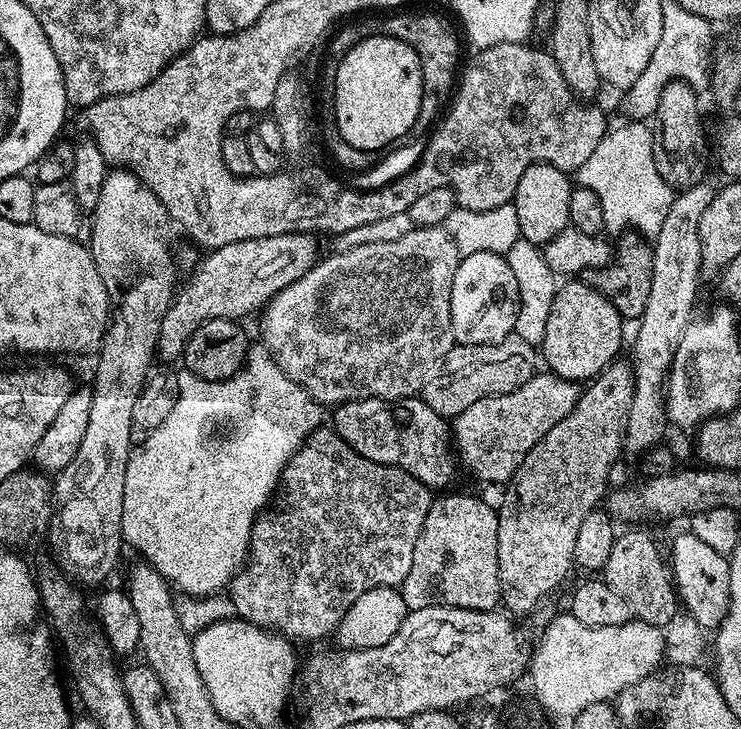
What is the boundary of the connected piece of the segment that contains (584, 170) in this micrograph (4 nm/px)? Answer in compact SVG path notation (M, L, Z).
M624 122L621 128L615 128L605 132L594 154L582 162L578 169L579 187L589 188L598 196L609 233L635 230L641 237L655 238L658 230L662 230L666 210L672 205L674 189L658 174L658 166L654 166L651 127L644 122Z

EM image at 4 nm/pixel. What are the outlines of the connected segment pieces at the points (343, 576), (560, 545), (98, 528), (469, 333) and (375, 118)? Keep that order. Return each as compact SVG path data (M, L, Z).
M331 426L315 428L304 440L304 445L292 455L290 462L284 467L282 494L283 492L285 508L280 508L277 512L265 511L257 516L254 522L247 561L244 567L232 577L230 603L239 619L246 620L249 624L256 624L259 628L275 630L281 636L287 636L293 641L331 637L342 622L346 610L350 610L350 606L354 606L354 602L358 602L358 598L362 598L366 590L396 588L406 578L406 574L410 574L410 566L414 562L414 542L418 542L422 522L426 522L426 514L430 510L434 496L425 484L418 482L418 478L406 474L400 468L379 464L370 458L362 458L362 454L353 450L352 445L347 444Z
M617 358L593 376L581 391L574 410L546 434L526 454L522 466L512 475L503 489L504 501L498 504L498 578L500 598L509 613L532 612L547 592L552 592L574 568L574 544L579 527L586 516L598 508L609 491L608 475L612 463L626 448L626 433L630 418L630 402L634 402L634 374L627 359Z
M120 166L115 170L109 171L106 182L102 182L102 194L98 194L98 202L96 203L96 211L91 213L92 220L92 244L90 243L90 251L94 258L94 266L98 270L98 274L104 279L106 290L113 297L120 296L120 305L115 305L114 315L111 317L108 325L108 333L104 335L104 341L100 343L98 359L96 364L96 381L90 384L92 389L92 401L90 402L90 426L86 426L86 438L82 438L82 446L78 446L78 454L74 454L74 459L70 461L70 466L66 466L66 470L62 470L54 480L54 520L58 525L60 523L60 532L64 537L60 540L60 560L58 564L61 569L73 581L84 584L96 584L99 580L104 580L116 568L116 563L120 560L120 548L122 549L122 494L126 486L126 466L128 465L128 453L134 447L134 439L132 440L132 432L134 433L134 425L132 415L134 414L134 402L138 402L138 394L144 389L144 382L148 379L152 368L152 356L157 355L156 343L160 337L160 327L162 326L162 318L166 314L166 310L171 306L174 299L174 293L177 291L178 283L176 284L176 268L172 265L172 228L174 229L174 221L168 212L162 206L162 202L153 193L151 188L136 175L135 172Z
M479 252L461 259L450 298L452 338L456 344L497 344L516 331L520 309L518 281L499 252Z
M371 36L354 46L336 68L330 97L338 134L358 150L379 153L414 126L422 105L423 78L419 54L406 42L389 36Z

